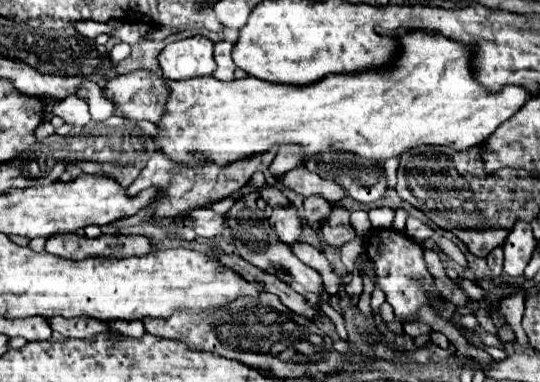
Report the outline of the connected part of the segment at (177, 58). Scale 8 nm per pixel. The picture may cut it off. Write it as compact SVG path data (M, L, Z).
M201 35L169 43L159 55L163 75L171 81L213 75L213 47L215 43Z

